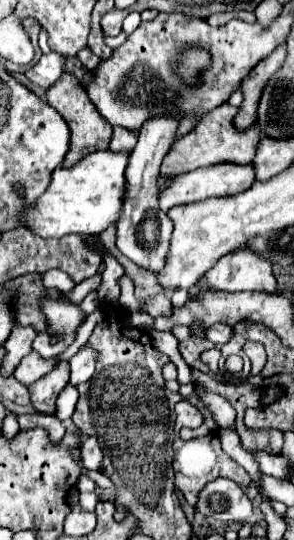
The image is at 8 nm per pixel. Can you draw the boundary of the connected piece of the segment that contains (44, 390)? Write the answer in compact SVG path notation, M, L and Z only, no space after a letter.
M75 343L71 345L61 357L59 357L59 363L47 373L43 375L39 381L35 381L33 385L29 385L29 393L31 393L31 407L37 411L37 413L45 413L45 415L51 415L55 413L55 401L61 393L61 389L69 383L69 361L67 357L71 357L73 353L79 351L83 343Z

